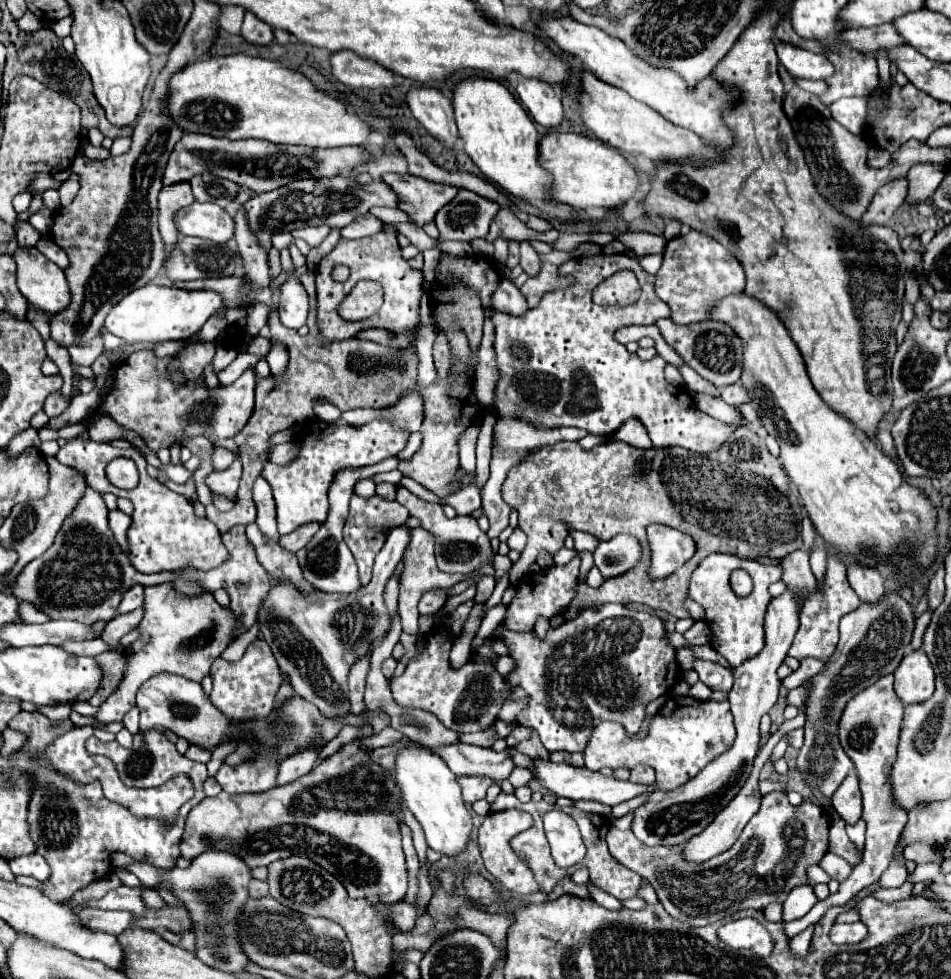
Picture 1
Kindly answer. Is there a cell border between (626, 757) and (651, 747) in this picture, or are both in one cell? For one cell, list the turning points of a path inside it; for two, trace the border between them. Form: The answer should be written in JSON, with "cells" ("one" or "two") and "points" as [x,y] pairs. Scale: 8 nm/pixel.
{"cells":"one","points":[[642,755]]}

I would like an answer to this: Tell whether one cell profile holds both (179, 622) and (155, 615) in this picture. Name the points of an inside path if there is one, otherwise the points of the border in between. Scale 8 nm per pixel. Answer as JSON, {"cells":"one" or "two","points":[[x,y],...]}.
{"cells":"one","points":[[167,618]]}

